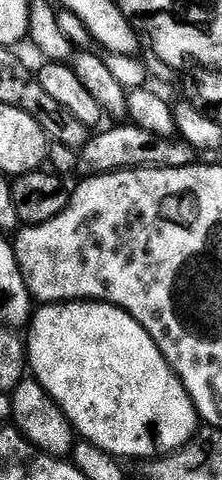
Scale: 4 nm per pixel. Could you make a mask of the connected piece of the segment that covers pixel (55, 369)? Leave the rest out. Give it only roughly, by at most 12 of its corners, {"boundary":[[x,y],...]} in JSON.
{"boundary":[[45,303],[27,365],[118,459],[181,449],[197,409],[130,313]]}

